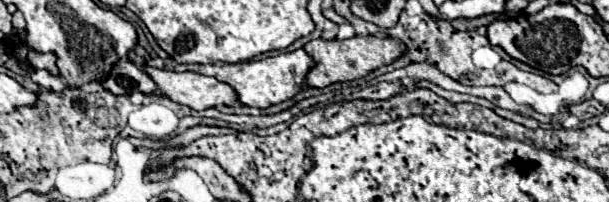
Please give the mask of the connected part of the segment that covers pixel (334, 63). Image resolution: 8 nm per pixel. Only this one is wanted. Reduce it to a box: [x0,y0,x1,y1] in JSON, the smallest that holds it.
[303,35,405,87]

